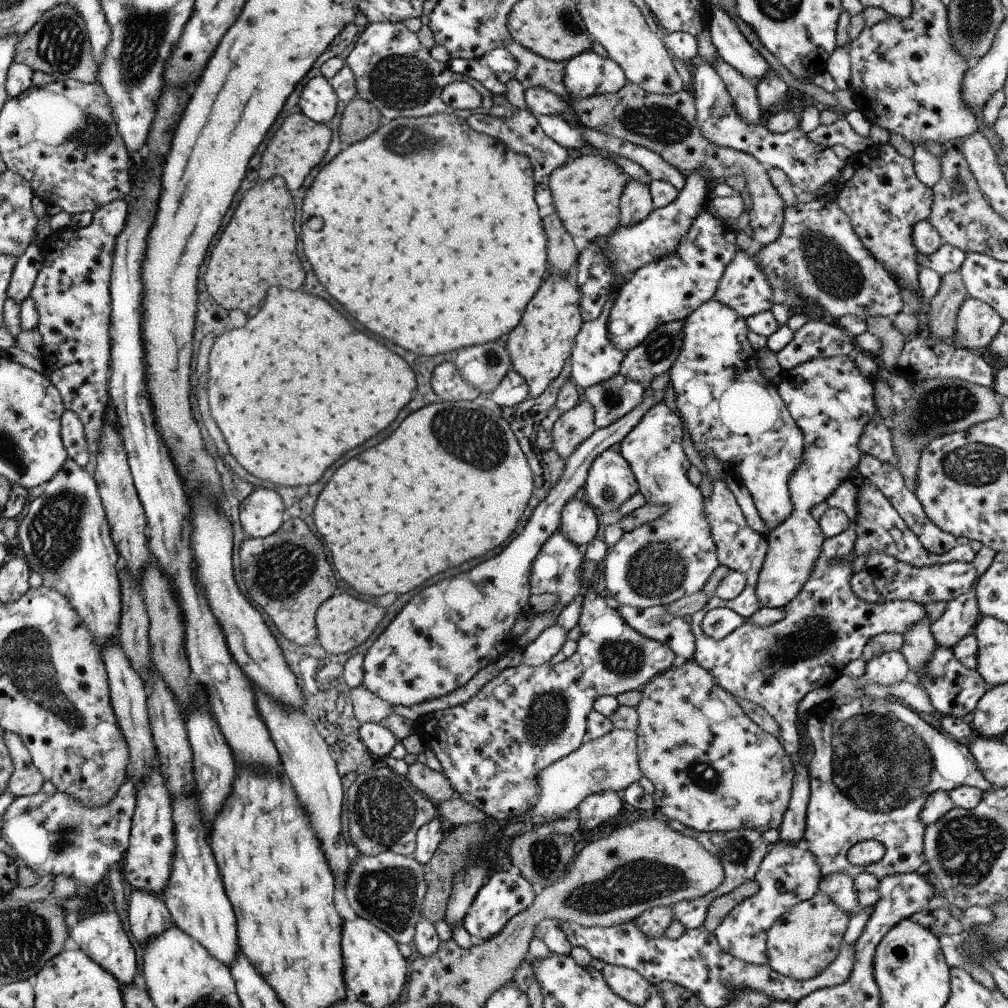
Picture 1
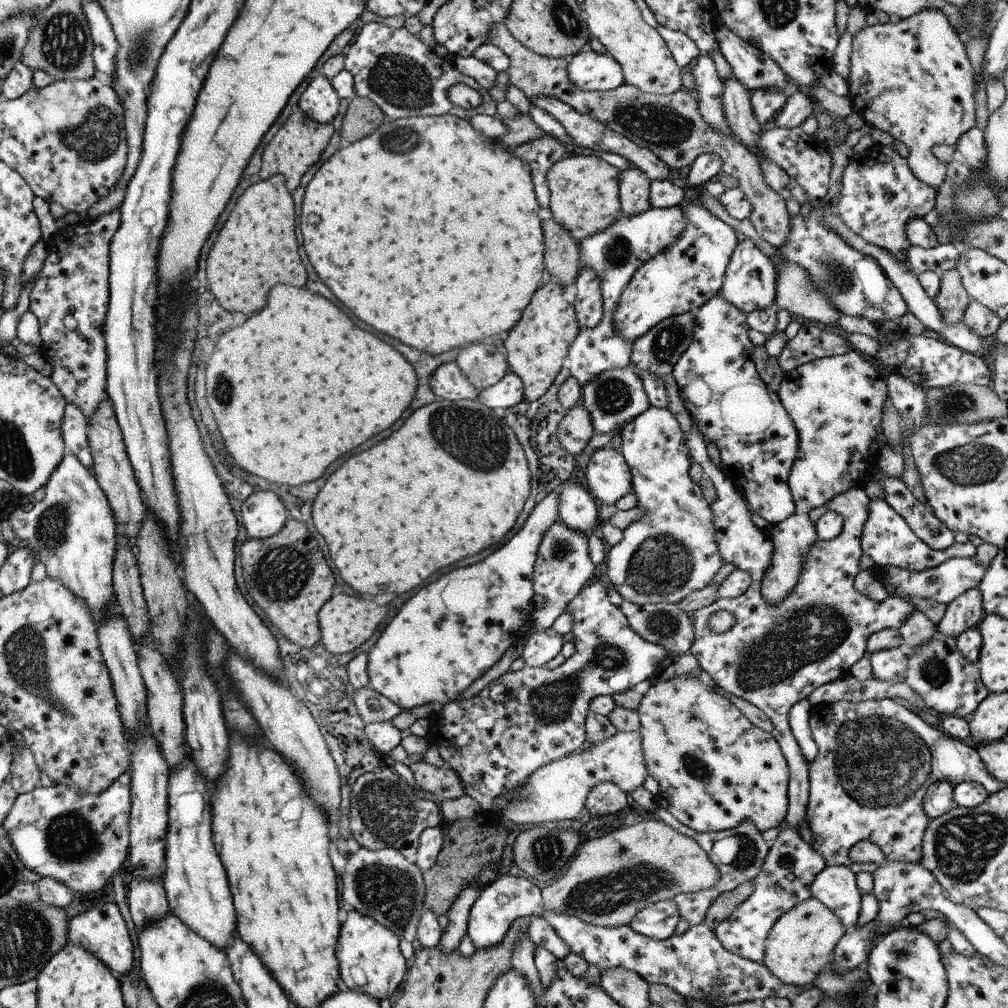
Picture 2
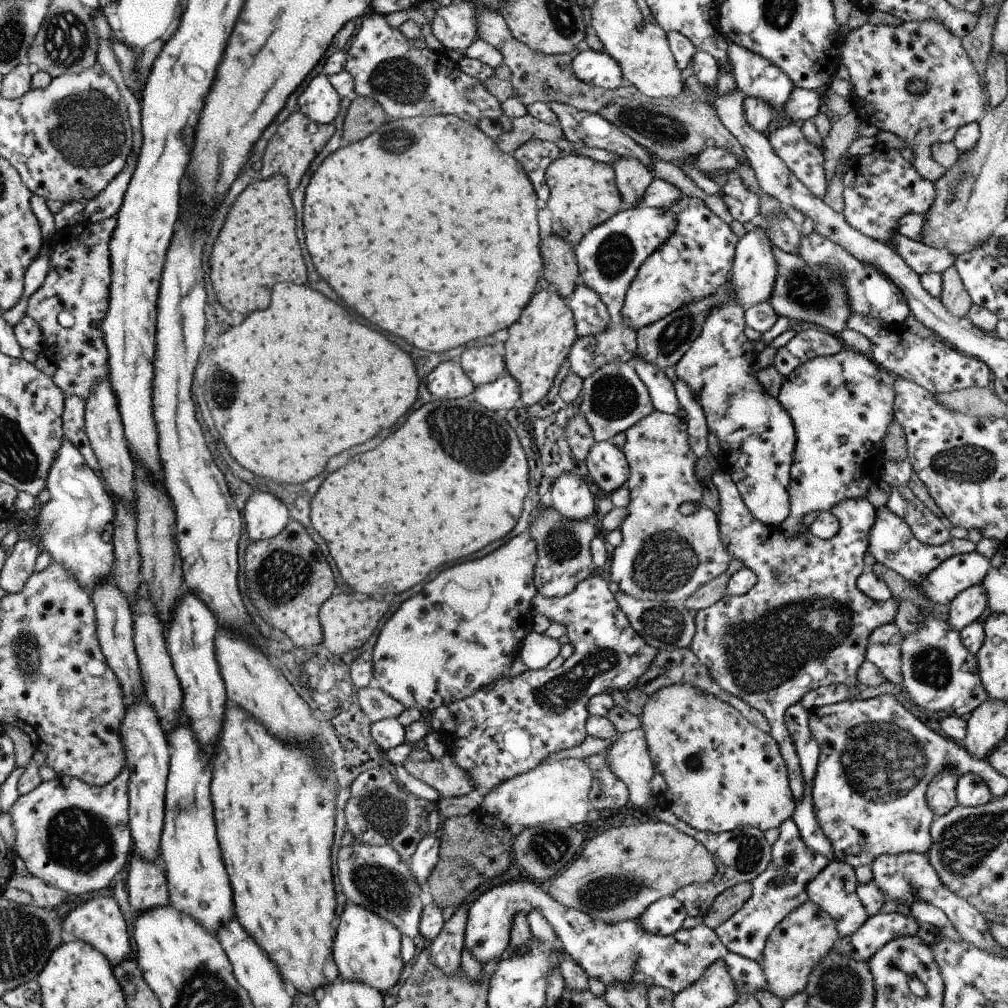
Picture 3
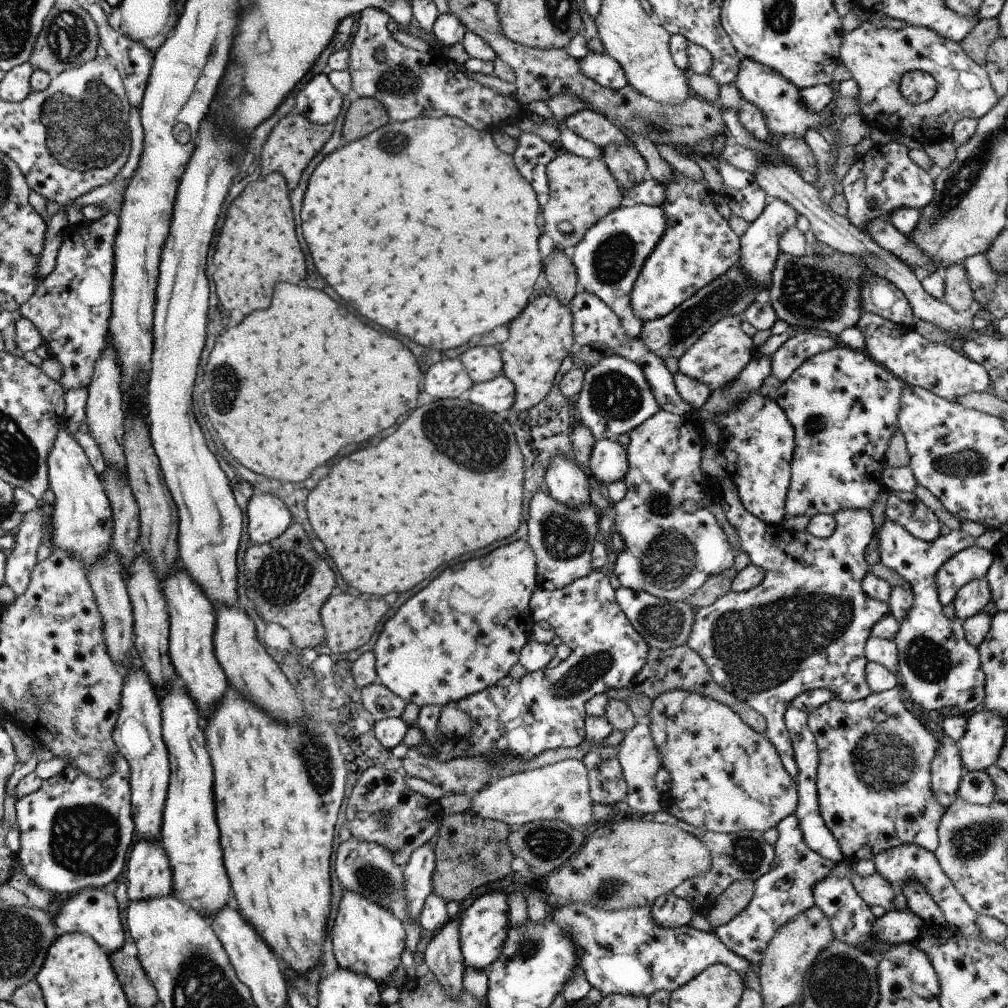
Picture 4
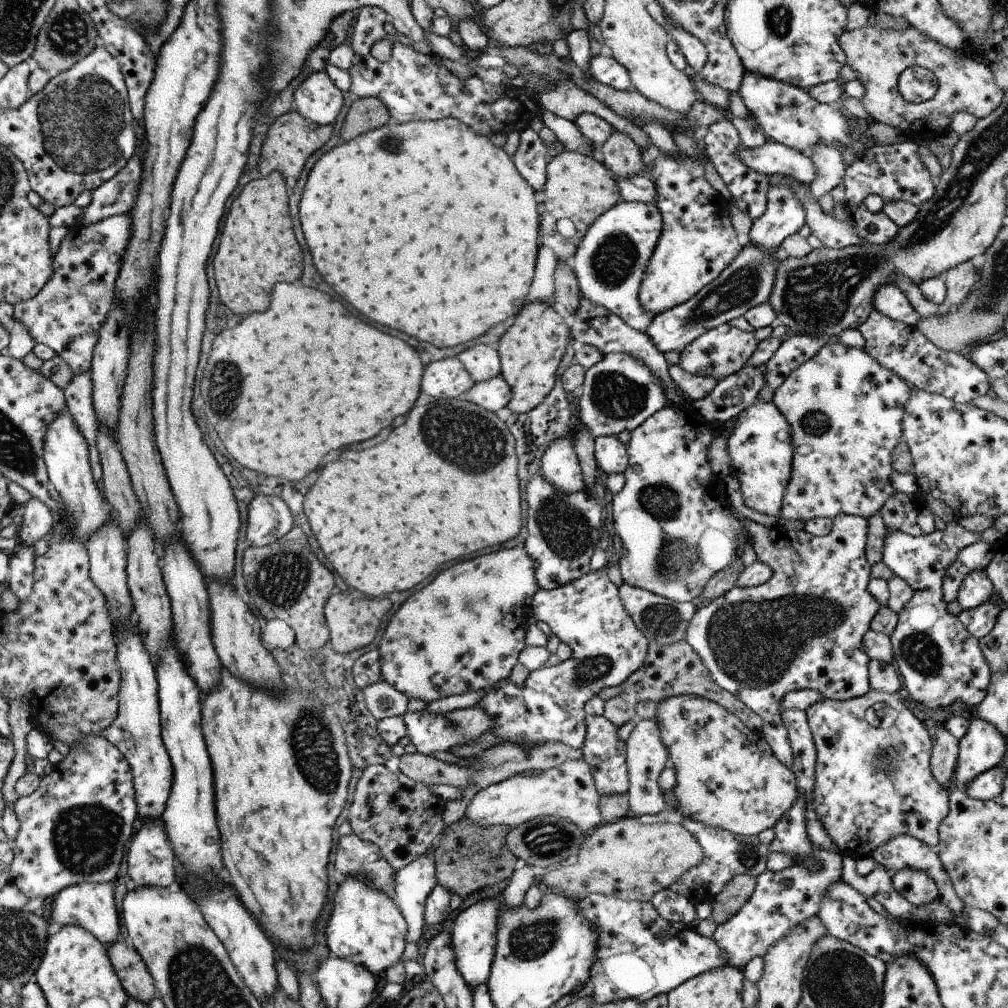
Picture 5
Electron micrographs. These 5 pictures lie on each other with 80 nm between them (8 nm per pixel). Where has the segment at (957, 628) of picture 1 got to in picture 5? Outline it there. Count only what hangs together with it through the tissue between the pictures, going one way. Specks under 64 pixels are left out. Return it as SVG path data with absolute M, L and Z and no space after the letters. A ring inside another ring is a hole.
M974 570L964 578L957 600L964 611L978 608L980 604L989 602L994 596L994 586L990 582L986 570Z

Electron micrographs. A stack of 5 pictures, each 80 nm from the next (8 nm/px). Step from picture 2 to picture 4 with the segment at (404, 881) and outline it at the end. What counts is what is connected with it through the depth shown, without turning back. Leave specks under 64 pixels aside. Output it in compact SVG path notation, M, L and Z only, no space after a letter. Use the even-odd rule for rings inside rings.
M353 837L347 842L342 842L336 850L336 874L340 884L345 890L350 892L360 892L362 896L366 896L369 900L374 900L376 904L382 904L384 908L390 908L396 917L400 917L407 926L408 930L408 951L417 953L417 944L420 942L420 932L422 931L419 924L412 924L406 912L406 900L404 900L404 876L402 876L402 868L398 864L394 864L392 854L382 848L382 846L366 841L360 841Z

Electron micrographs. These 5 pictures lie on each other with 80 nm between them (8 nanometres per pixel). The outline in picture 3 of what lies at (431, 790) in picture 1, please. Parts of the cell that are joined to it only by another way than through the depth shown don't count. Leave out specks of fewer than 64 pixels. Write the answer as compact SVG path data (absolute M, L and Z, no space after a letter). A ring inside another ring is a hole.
M452 760L426 762L403 762L404 768L414 778L428 784L438 792L439 797L458 797L470 794L476 788L470 774Z

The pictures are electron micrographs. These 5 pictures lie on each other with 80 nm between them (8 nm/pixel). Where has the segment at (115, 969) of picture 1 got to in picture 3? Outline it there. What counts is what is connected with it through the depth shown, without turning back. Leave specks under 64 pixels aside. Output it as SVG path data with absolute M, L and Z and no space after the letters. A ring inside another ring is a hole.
M94 896L70 911L63 920L63 934L66 938L84 940L84 942L92 944L94 948L99 949L107 957L108 962L114 967L129 958L128 954L130 954L130 948L132 948L122 910L119 910L118 902L112 896Z

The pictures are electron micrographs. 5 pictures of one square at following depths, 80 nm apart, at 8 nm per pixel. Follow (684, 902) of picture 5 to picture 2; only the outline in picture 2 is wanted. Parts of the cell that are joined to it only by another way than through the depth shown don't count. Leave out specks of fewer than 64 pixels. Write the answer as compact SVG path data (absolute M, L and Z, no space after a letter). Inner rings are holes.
M660 901L644 908L629 924L636 932L653 939L667 939L674 935L674 929L681 916L672 901Z

